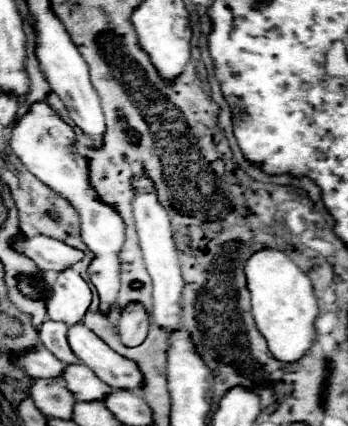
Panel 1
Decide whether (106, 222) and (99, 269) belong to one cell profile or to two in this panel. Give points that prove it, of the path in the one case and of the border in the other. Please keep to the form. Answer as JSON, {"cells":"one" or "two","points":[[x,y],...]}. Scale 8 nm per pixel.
{"cells":"one","points":[[100,266]]}

